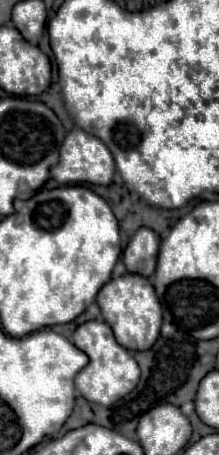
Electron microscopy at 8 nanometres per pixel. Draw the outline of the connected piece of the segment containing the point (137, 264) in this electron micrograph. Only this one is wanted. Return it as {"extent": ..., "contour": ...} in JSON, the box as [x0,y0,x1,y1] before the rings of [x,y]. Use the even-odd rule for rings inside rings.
{"extent":[124,228,160,276],"contour":[[[140,228],[124,250],[124,264],[128,272],[140,276],[152,276],[156,270],[160,236],[150,228]]]}

